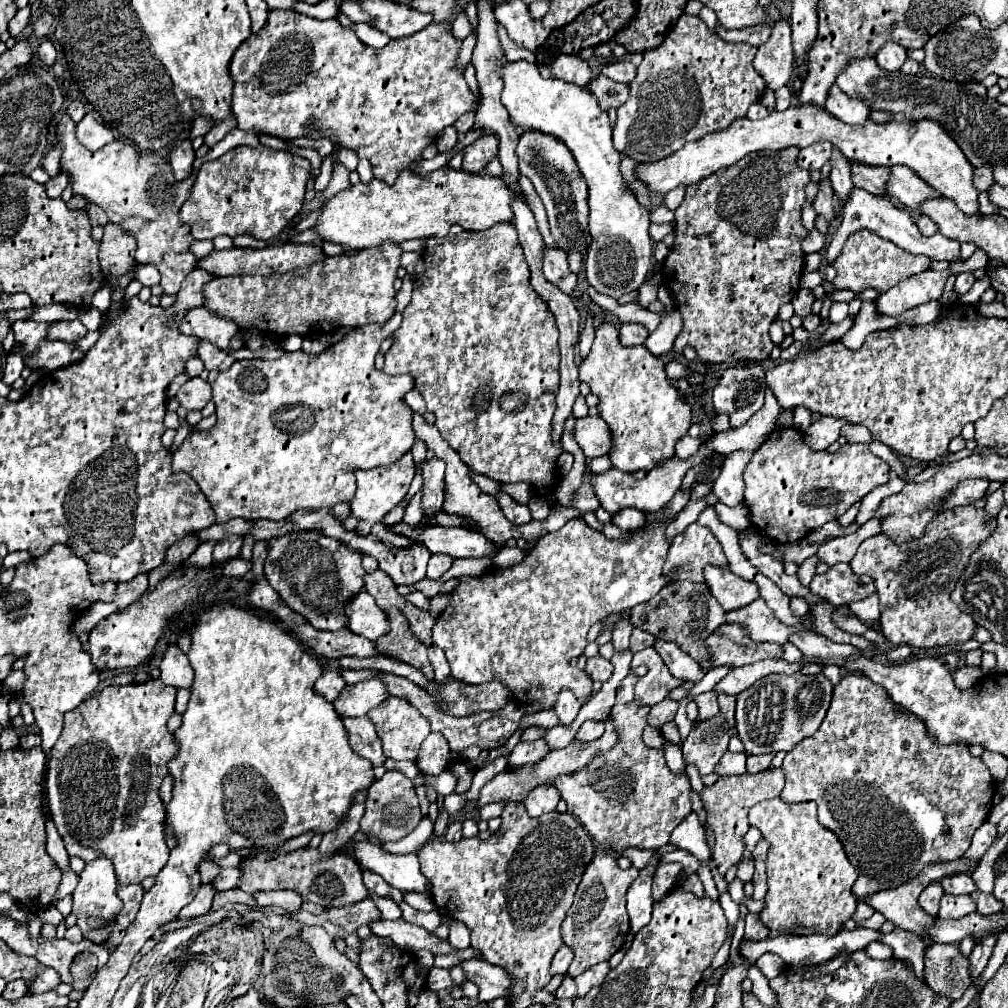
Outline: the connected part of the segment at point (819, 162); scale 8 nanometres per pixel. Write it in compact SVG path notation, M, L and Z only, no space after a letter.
M815 142L799 152L799 166L805 170L821 170L821 166L831 158L831 142Z

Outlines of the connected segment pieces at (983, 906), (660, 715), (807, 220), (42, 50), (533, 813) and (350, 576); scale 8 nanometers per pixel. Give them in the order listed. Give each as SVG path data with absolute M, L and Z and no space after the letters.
M973 892L971 894L973 896L973 900L975 900L975 904L977 904L977 912L981 914L981 916L989 916L989 914L997 914L999 910L1001 910L1001 902L999 900L995 900L993 898L993 894L983 894L983 892Z
M665 698L663 702L655 704L651 708L651 714L649 714L649 724L657 730L661 730L661 726L665 722L671 722L677 714L677 708L679 708L679 702L677 700L671 700L671 698Z
M805 202L803 204L803 226L807 230L813 230L815 228L815 210L813 210L813 204L811 202Z
M43 40L43 42L39 44L39 48L37 48L37 56L39 56L39 60L41 60L45 66L51 66L51 64L55 62L57 52L55 52L51 40Z
M539 786L529 792L525 798L525 808L531 818L539 818L541 814L553 812L559 804L559 792L553 786Z
M297 532L285 534L283 538L269 540L269 550L285 550L283 560L273 560L271 556L265 562L265 578L279 592L283 602L295 612L307 616L307 620L321 630L339 630L345 626L347 618L343 606L363 588L363 566L359 552L339 544L335 538L327 538L315 532Z

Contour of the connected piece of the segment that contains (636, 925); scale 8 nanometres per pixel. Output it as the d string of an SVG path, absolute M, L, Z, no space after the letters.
M667 844L667 848L659 848L657 850L657 858L653 858L637 876L637 880L629 886L627 892L627 912L631 918L631 934L637 934L643 926L649 924L651 920L651 906L653 906L653 898L651 898L651 884L653 884L653 876L655 870L659 866L659 858L667 852L677 850L673 844Z

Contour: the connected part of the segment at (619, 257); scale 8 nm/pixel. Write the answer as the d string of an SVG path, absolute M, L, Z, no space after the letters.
M525 60L509 62L501 68L505 82L501 102L507 108L511 122L521 128L535 128L547 134L555 134L573 152L581 174L589 186L589 228L591 244L587 250L585 272L589 284L615 300L623 294L639 290L653 268L655 242L649 236L649 208L637 202L637 196L629 190L621 174L621 154L615 152L611 140L611 122L607 112L599 106L597 96L583 86L563 80L545 80L535 64Z

